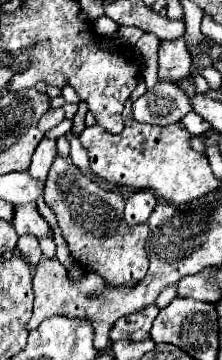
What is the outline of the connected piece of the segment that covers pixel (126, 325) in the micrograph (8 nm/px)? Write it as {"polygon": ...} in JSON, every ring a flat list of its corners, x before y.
{"polygon":[[148,305,136,313,128,313,116,321,116,325,110,331,110,341,120,341,120,339,130,339,130,341,142,341,144,337,150,335,152,321,158,315,156,305]]}

